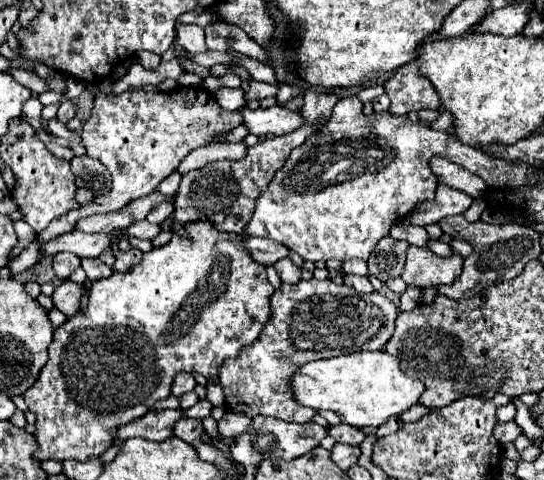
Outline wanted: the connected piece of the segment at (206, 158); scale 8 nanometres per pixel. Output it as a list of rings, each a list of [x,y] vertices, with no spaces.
[[[225,142],[207,144],[207,146],[201,146],[201,148],[189,152],[181,160],[177,172],[185,174],[193,168],[201,168],[201,166],[215,162],[215,160],[239,160],[241,156],[245,156],[245,152],[247,152],[247,146],[241,144],[241,142],[237,142],[237,144],[225,144]]]

